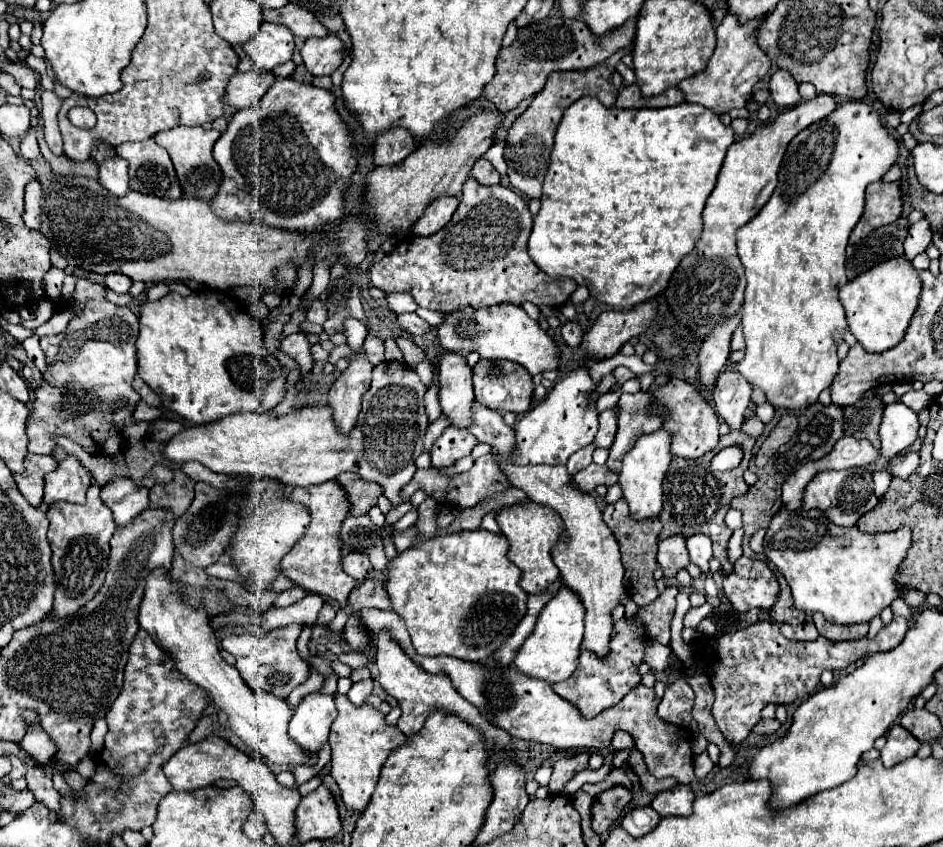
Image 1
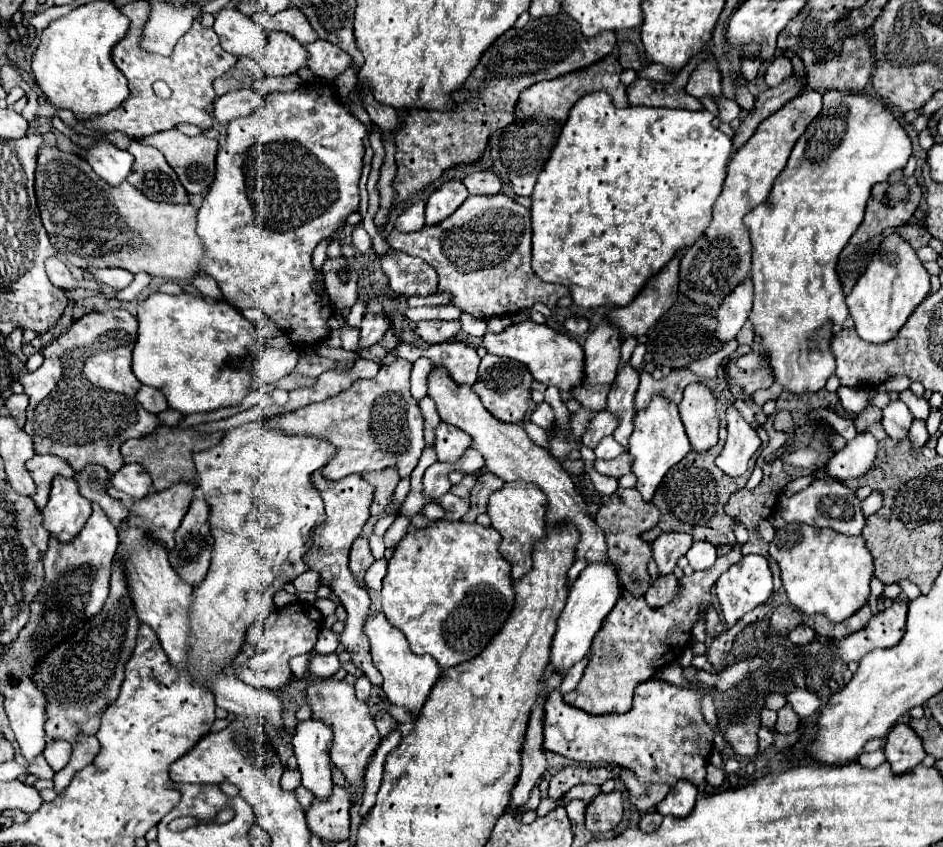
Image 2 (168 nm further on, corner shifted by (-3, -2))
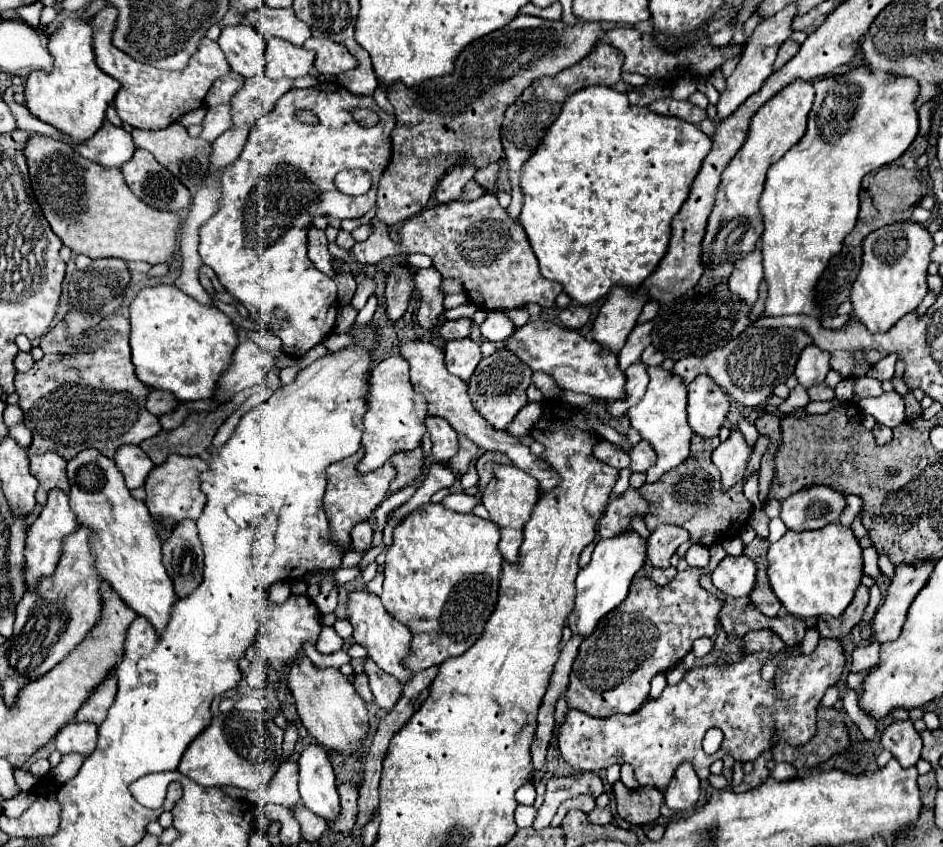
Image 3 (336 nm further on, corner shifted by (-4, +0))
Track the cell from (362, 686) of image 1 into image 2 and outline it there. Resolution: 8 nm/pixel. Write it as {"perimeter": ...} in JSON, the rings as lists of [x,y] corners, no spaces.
{"perimeter":[[[359,677],[357,683],[355,683],[355,691],[357,691],[357,699],[361,701],[367,701],[369,699],[369,693],[371,693],[371,683],[367,677]]]}

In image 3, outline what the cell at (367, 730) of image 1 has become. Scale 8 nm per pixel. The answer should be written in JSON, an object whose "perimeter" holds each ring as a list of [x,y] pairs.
{"perimeter":[[[306,655],[298,657],[290,669],[286,669],[288,689],[296,701],[296,711],[308,733],[328,747],[330,751],[352,753],[368,733],[368,711],[358,697],[354,685],[340,673],[338,667],[318,669]]]}

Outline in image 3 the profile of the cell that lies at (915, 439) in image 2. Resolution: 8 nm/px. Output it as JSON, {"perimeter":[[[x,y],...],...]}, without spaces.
{"perimeter":[[[906,393],[902,399],[904,399],[904,403],[906,403],[906,417],[908,417],[908,419],[916,419],[916,417],[922,415],[922,407],[920,407],[920,403],[914,399],[912,393]]]}

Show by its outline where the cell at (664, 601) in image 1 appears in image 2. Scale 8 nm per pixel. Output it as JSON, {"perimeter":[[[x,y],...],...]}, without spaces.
{"perimeter":[[[673,573],[669,575],[659,575],[651,589],[647,591],[645,595],[645,601],[649,603],[649,607],[663,607],[663,605],[669,605],[673,599],[677,599],[677,579]]]}

